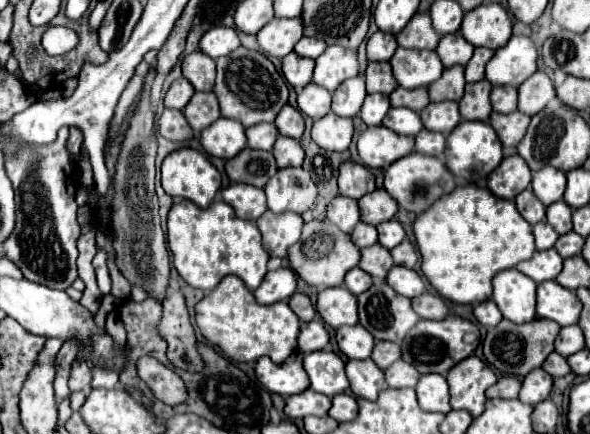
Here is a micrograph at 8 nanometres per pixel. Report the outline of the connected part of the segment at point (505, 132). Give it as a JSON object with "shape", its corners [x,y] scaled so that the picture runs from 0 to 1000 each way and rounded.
{"shape":[[[869,258],[869,263],[832,263],[832,290],[836,300],[842,300],[842,313],[849,318],[853,336],[876,336],[883,327],[883,318],[893,304],[897,290],[897,267],[883,263],[883,258]]]}

